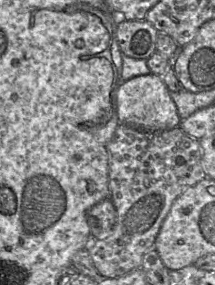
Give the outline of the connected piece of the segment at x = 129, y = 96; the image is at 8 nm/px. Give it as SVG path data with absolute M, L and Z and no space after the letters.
M135 76L122 82L116 90L116 110L120 124L127 124L146 132L162 132L179 127L182 119L161 76Z

